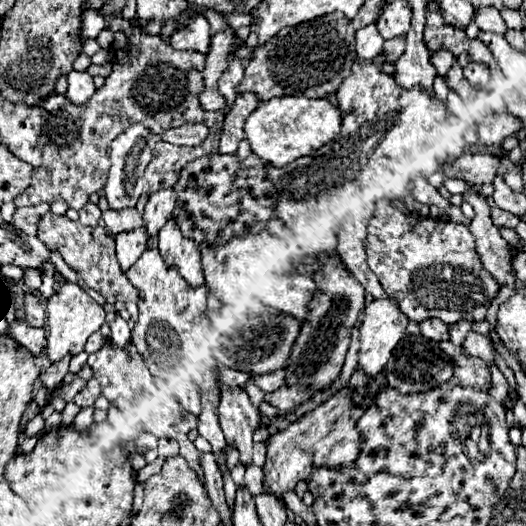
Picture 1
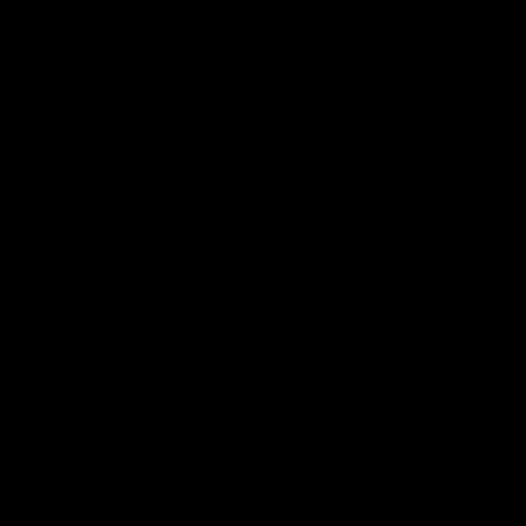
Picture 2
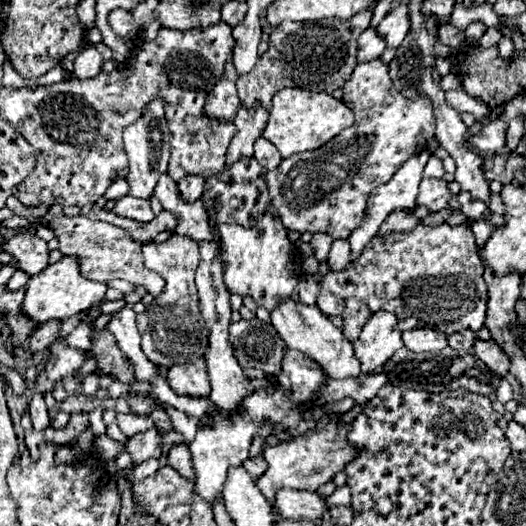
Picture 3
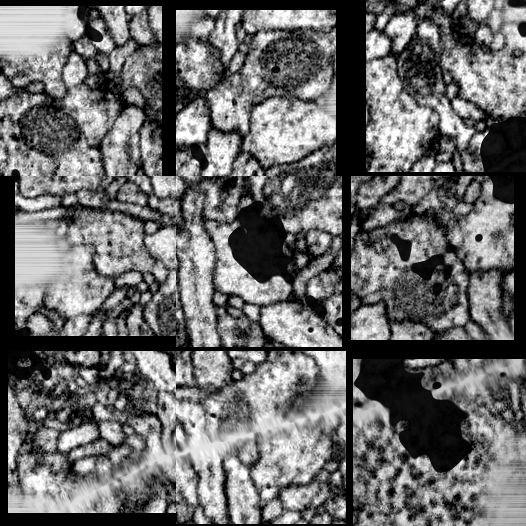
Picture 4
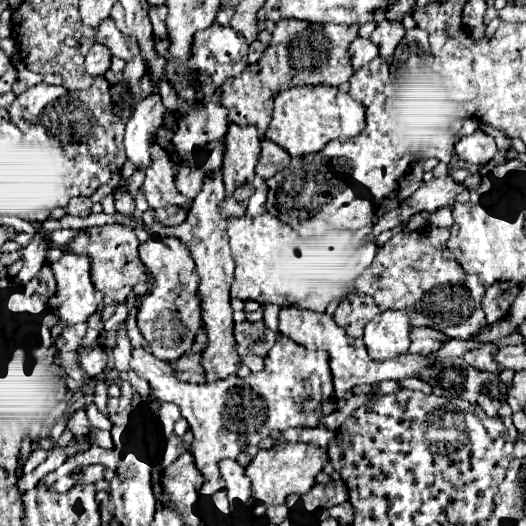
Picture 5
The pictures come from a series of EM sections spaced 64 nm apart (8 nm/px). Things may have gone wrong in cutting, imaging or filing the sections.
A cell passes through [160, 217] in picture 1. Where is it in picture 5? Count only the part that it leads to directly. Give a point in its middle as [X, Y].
[189, 180]

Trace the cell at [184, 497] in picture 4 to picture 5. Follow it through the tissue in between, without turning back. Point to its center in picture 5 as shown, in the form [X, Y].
[182, 480]

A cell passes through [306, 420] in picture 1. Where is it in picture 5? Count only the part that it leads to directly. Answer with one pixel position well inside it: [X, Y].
[292, 469]

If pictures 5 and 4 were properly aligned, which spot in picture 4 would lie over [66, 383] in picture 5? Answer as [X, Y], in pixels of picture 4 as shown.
[68, 372]

